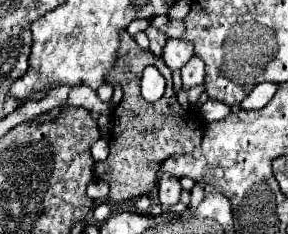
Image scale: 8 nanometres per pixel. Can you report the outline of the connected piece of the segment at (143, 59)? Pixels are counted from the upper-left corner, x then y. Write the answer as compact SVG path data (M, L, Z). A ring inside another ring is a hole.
M122 31L120 35L120 55L116 67L108 75L108 83L120 83L124 97L112 111L112 133L110 133L110 155L106 161L94 165L94 177L110 185L108 203L116 205L128 199L138 199L154 189L156 171L160 163L178 153L190 153L202 143L204 125L194 109L186 109L178 103L174 95L172 71L164 65L162 57L152 51L144 51L138 43ZM146 65L154 65L166 80L164 97L156 103L148 103L140 95L140 77Z

